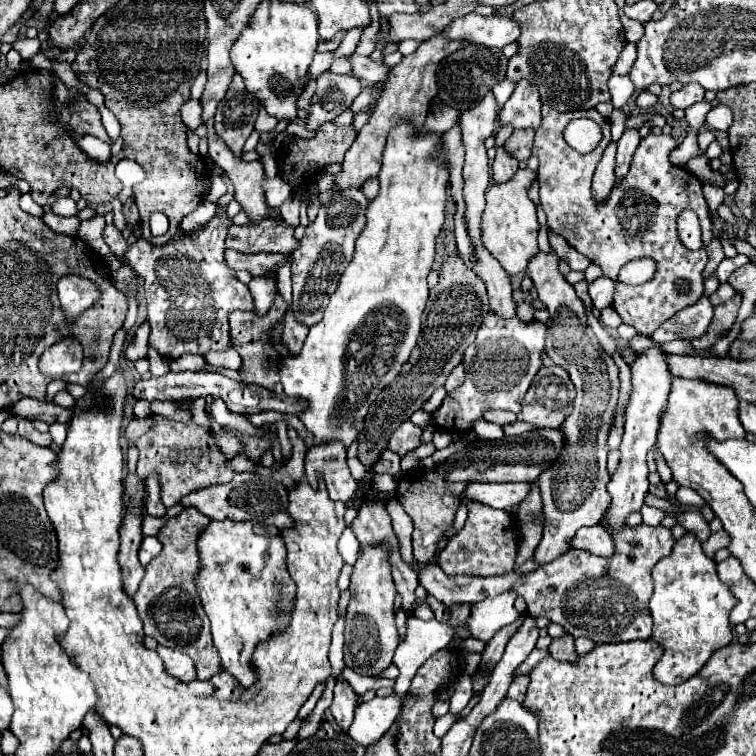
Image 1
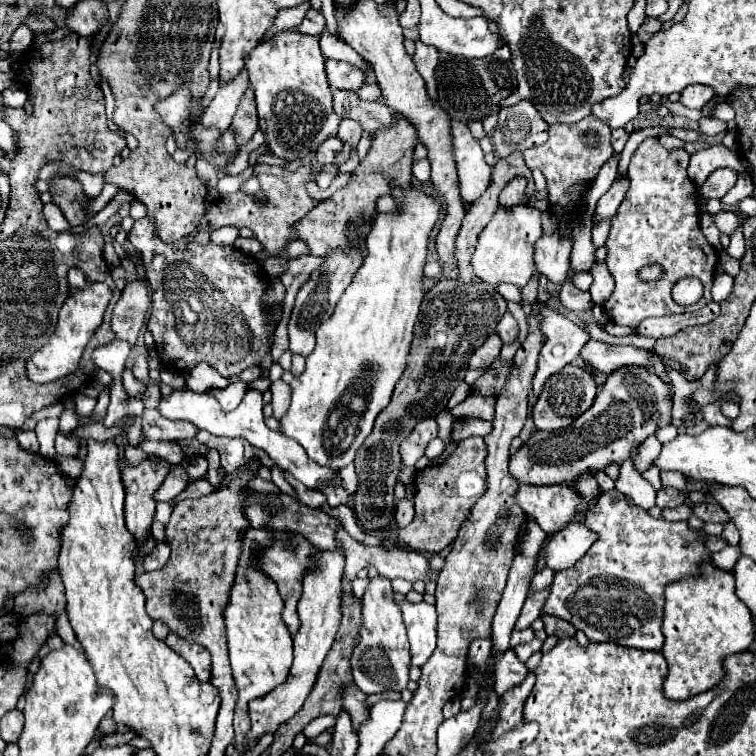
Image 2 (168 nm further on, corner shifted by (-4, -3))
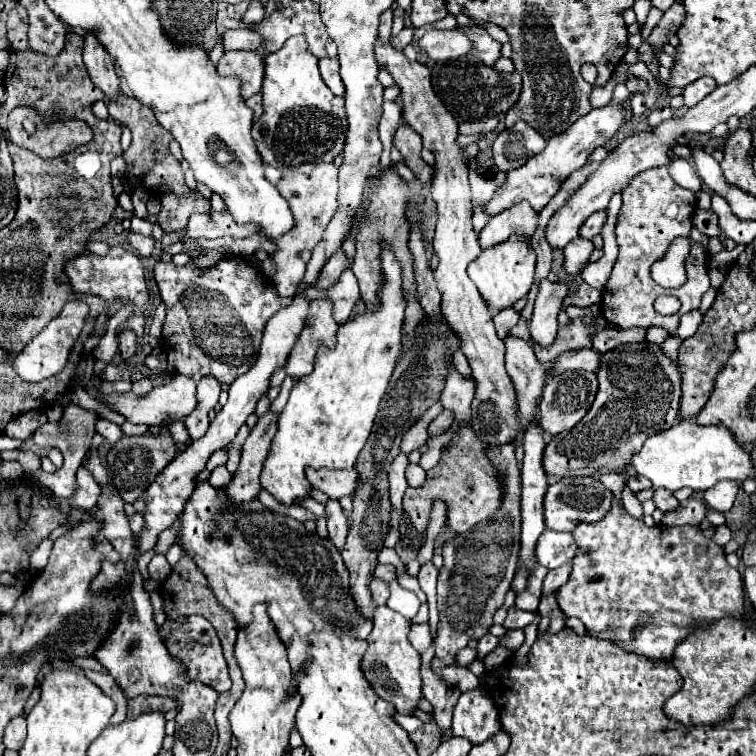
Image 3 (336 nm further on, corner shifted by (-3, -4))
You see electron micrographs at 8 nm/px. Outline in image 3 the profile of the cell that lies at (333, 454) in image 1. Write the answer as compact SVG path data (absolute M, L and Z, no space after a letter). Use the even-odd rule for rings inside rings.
M330 499L326 503L326 511L328 511L328 533L330 533L330 539L332 543L342 549L344 543L346 543L346 535L348 535L348 519L340 507L338 501Z

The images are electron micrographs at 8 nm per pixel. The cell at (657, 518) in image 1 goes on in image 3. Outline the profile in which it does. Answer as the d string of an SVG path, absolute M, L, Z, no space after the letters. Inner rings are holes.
M686 499L674 511L668 511L662 519L662 525L678 527L678 525L692 525L698 527L706 519L708 507L700 499Z

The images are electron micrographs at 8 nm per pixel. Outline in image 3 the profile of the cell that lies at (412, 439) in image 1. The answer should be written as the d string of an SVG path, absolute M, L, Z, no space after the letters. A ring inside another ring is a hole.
M444 409L444 411L442 411L442 413L428 425L428 433L430 433L430 437L436 437L436 435L446 433L446 431L452 427L452 423L454 423L454 413Z

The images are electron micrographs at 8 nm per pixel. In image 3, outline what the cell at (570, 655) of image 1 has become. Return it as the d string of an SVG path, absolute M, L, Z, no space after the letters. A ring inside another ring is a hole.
M556 593L542 595L540 605L538 605L538 613L540 613L542 617L550 617L550 619L554 619L554 617L564 617L564 615L560 613L560 607L556 605Z

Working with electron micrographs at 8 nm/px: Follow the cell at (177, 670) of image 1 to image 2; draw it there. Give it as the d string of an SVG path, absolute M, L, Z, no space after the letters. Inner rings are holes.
M173 632L167 634L165 638L165 644L177 652L179 656L183 656L185 662L189 662L189 666L195 670L195 676L201 680L201 682L209 682L211 678L211 656L209 652L199 646L199 644L191 644L179 636L175 636Z

